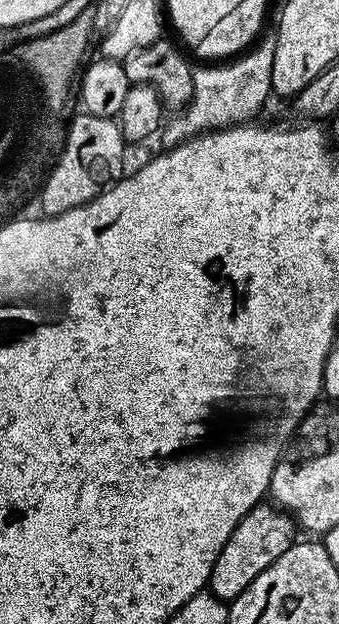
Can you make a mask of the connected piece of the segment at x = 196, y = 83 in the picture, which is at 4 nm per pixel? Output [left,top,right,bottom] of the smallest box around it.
[161,35,277,148]

